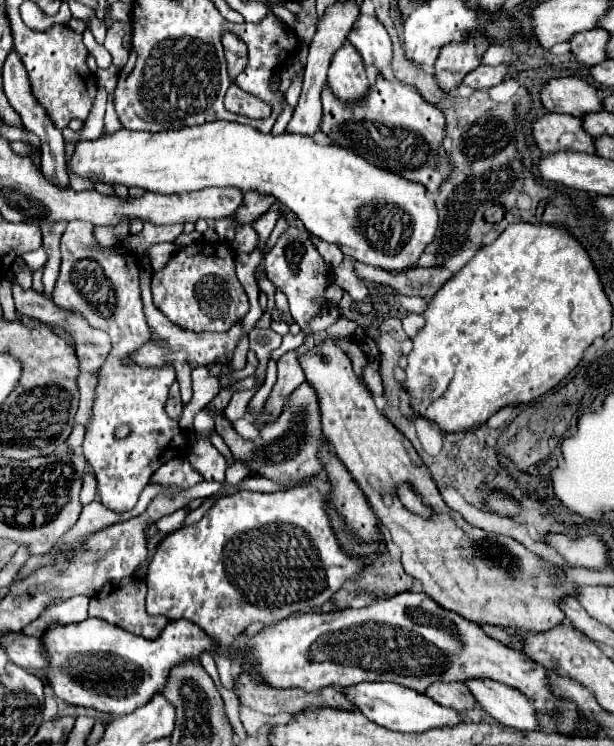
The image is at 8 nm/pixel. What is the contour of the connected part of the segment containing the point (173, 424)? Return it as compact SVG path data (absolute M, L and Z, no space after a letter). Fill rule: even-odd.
M68 222L62 234L62 266L52 300L58 308L80 314L92 328L104 330L112 338L112 350L98 374L92 416L82 448L96 474L100 502L112 512L128 512L136 506L150 476L168 460L172 442L182 434L178 422L168 418L164 410L168 390L176 380L174 366L142 368L130 360L140 346L152 340L152 328L146 322L140 296L138 256L128 254L124 248L110 250L100 246L90 222ZM118 426L130 426L130 434L124 440L114 436Z

